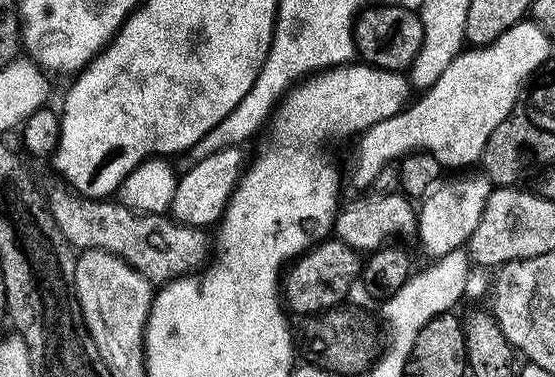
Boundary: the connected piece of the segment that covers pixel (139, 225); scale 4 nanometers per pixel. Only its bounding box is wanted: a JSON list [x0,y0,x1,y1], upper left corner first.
[45,185,208,284]

